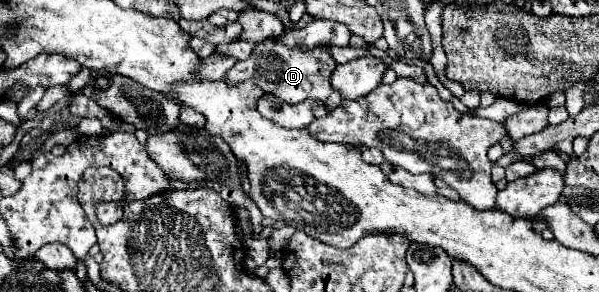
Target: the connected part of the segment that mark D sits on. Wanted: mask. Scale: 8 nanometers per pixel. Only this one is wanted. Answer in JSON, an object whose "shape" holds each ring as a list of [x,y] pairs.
{"shape":[[[267,39],[265,45],[257,45],[257,49],[249,59],[233,65],[231,71],[227,71],[225,81],[227,83],[253,81],[263,91],[271,91],[273,95],[277,95],[281,101],[287,103],[299,103],[309,97],[317,101],[325,101],[333,91],[329,83],[329,75],[333,73],[333,67],[335,61],[325,47],[317,47],[313,51],[297,51],[297,49],[285,49],[283,43],[275,43]]]}

